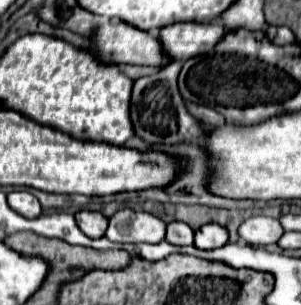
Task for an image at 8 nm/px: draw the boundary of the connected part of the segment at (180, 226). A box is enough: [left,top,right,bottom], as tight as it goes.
[166,221,194,245]

